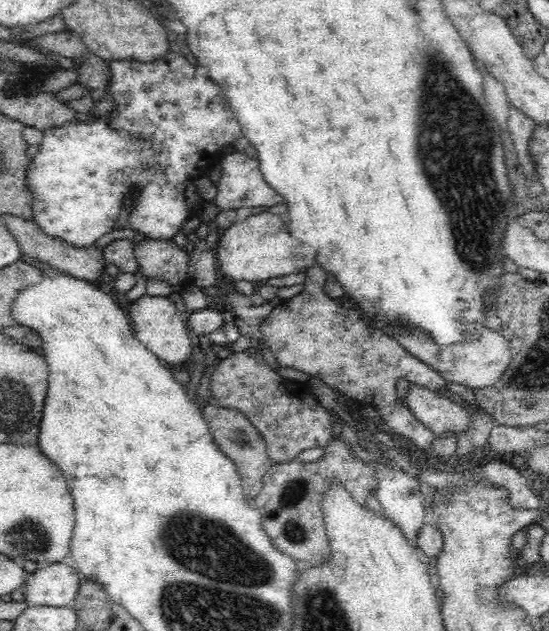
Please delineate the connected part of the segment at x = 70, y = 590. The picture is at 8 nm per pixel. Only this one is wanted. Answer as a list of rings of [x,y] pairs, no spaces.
[[[43,564],[27,575],[24,602],[28,607],[71,606],[82,579],[81,573],[68,564]]]

